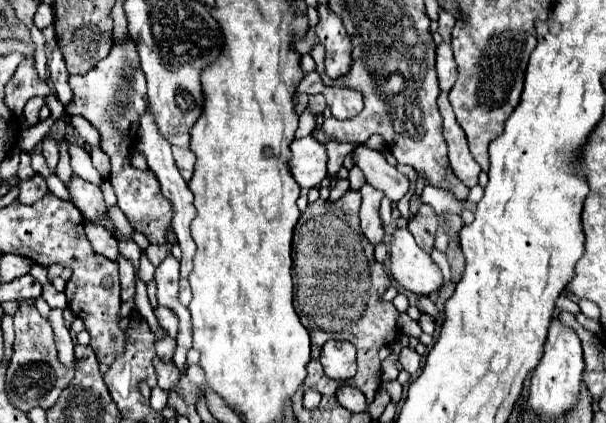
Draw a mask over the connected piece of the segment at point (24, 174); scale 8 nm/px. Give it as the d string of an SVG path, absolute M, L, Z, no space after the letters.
M21 153L21 163L19 163L17 175L19 175L19 179L31 179L35 175L35 171L31 167L31 155L29 153Z

